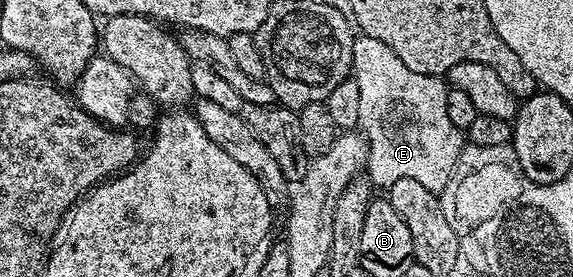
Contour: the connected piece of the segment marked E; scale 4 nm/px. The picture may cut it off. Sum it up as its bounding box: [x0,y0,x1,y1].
[351,33,465,194]

